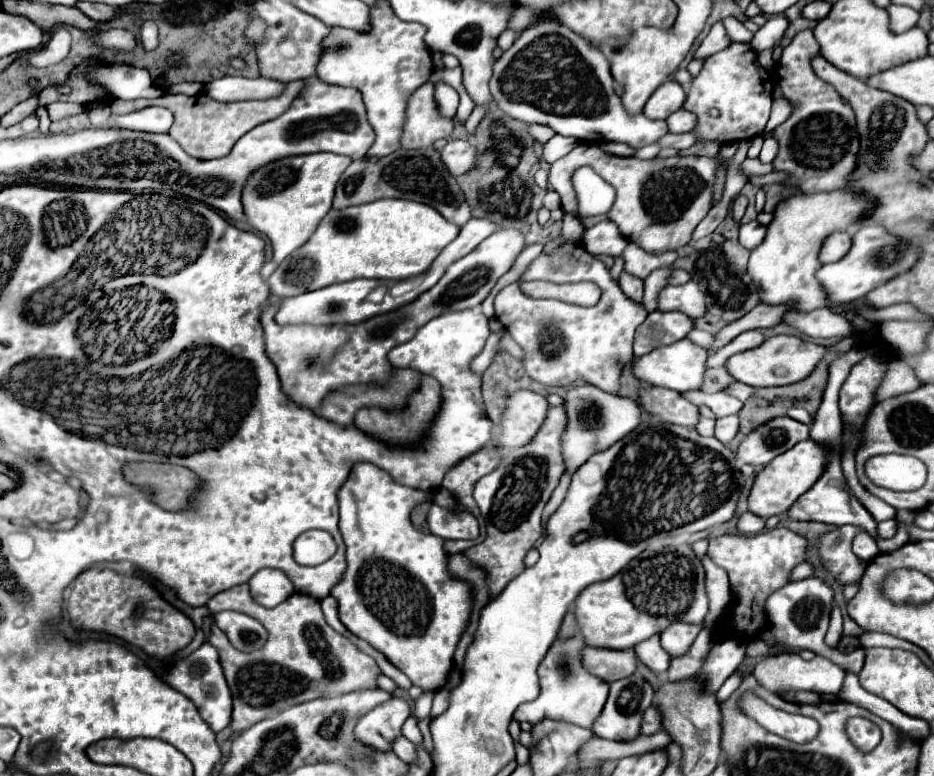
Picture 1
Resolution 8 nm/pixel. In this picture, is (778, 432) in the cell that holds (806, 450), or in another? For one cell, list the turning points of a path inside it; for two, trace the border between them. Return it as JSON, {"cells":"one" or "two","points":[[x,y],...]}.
{"cells":"two","points":[[757,469],[768,465],[777,455],[782,455],[785,451],[789,451],[797,443],[810,438]]}

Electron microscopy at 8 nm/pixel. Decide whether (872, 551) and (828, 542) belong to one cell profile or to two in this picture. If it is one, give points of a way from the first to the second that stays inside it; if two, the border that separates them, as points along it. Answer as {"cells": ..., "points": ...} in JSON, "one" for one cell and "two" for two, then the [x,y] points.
{"cells":"two","points":[[860,530],[853,539],[852,550],[862,562],[867,563]]}

